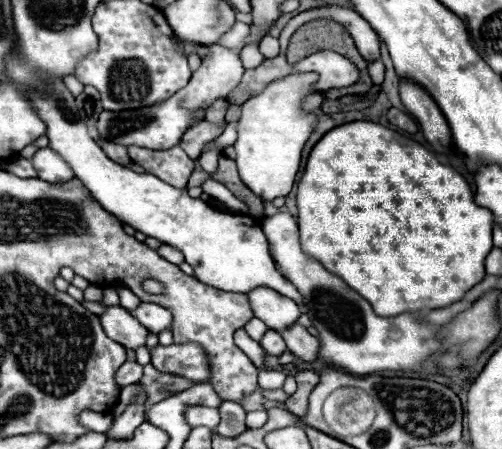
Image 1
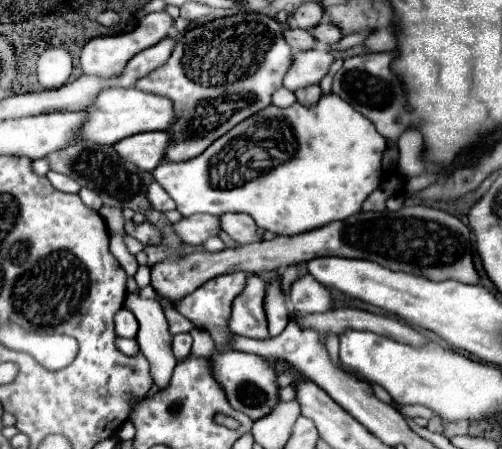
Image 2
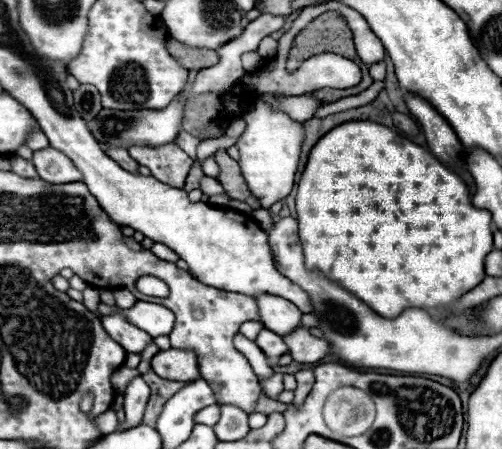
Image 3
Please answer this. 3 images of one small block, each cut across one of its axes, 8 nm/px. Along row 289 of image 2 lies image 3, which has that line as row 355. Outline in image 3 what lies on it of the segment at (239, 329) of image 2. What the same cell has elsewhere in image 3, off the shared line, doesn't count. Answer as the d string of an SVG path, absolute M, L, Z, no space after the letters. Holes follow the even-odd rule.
M238 332L234 336L234 346L248 358L248 362L254 368L254 372L256 372L258 378L264 378L264 376L270 376L272 374L272 368L268 366L268 360L266 360L264 352L256 346L254 340L248 340L244 334Z

